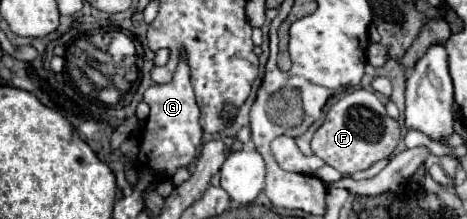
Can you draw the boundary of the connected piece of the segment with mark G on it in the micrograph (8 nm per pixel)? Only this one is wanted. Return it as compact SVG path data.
M179 63L171 83L149 87L145 91L145 103L151 107L151 113L139 139L139 163L149 165L159 179L173 177L177 167L187 167L193 163L203 135L199 125L199 107L189 81L189 67Z

